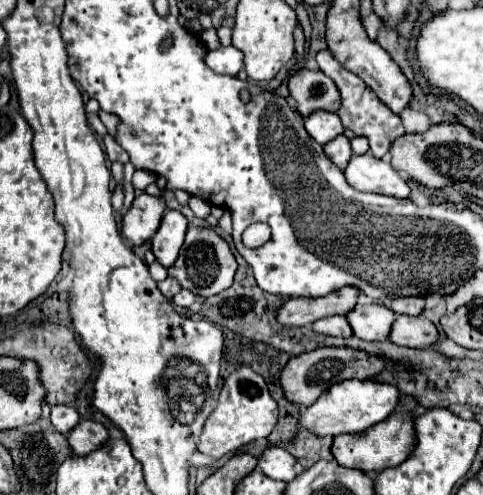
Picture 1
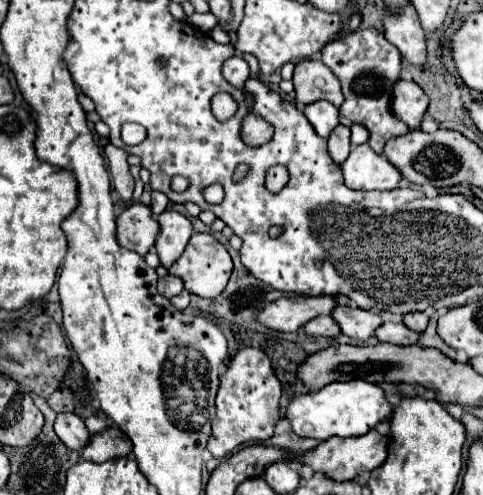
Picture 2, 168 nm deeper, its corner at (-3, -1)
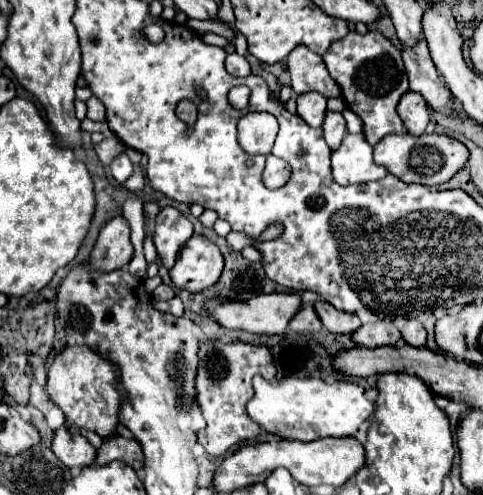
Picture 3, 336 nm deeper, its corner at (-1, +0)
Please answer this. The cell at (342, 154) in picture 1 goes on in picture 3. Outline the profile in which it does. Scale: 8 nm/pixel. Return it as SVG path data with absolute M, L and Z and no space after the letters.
M327 112L325 122L323 122L323 134L325 134L325 142L329 144L329 148L337 148L337 144L341 144L341 140L347 134L347 126L345 126L345 118L339 112Z

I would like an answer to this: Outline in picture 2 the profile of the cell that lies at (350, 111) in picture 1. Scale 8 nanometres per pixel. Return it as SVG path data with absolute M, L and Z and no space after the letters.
M357 29L341 39L331 41L321 51L321 61L337 75L343 89L343 105L339 107L341 115L353 123L361 123L369 131L369 147L375 153L383 153L385 143L391 137L405 135L409 127L399 121L391 111L393 85L399 81L401 73L401 55L377 29Z

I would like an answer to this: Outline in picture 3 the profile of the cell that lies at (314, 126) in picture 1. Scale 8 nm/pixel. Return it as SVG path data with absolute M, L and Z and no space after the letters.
M305 92L297 96L297 114L313 128L321 128L327 112L327 98L317 92Z

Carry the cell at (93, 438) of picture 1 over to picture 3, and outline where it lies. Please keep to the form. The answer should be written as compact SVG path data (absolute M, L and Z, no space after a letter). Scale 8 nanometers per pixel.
M109 436L103 440L101 448L97 448L95 464L107 464L109 460L121 460L131 468L139 470L143 466L143 452L137 440L123 436Z

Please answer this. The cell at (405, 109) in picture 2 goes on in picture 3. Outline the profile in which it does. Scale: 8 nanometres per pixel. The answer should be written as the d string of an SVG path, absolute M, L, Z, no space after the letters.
M407 92L401 100L399 100L399 106L397 106L397 112L407 128L407 132L415 134L415 136L421 136L429 124L429 110L427 110L427 102L421 94L415 94L415 92Z

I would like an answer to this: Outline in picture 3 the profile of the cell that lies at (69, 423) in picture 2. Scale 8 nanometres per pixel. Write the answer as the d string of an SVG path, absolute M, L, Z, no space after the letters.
M69 424L55 430L53 452L69 468L93 464L95 458L95 448L89 444L89 440L83 434L73 432Z

